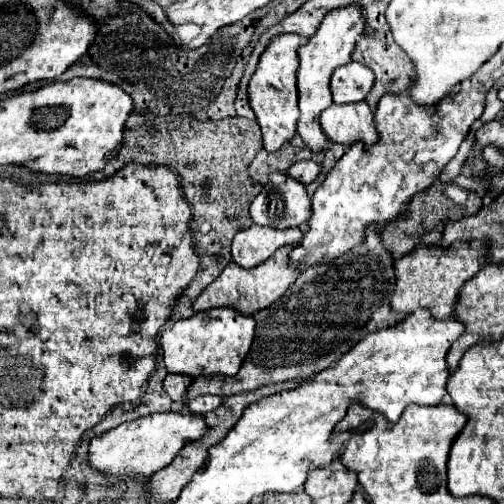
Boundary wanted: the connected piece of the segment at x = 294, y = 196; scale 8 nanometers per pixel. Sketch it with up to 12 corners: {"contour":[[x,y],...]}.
{"contour":[[273,173],[251,203],[251,219],[275,229],[311,217],[305,185]]}

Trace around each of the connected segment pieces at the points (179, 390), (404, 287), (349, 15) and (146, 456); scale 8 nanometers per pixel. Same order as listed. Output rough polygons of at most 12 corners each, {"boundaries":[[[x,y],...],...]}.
{"boundaries":[[[167,375],[163,389],[173,401],[181,401],[193,379]],[[487,241],[417,247],[395,261],[391,309],[449,319]],[[359,3],[329,11],[299,47],[297,133],[327,151],[319,113],[335,67],[351,63],[365,33]],[[155,413],[89,443],[105,477],[151,477],[201,439],[193,413]]]}

